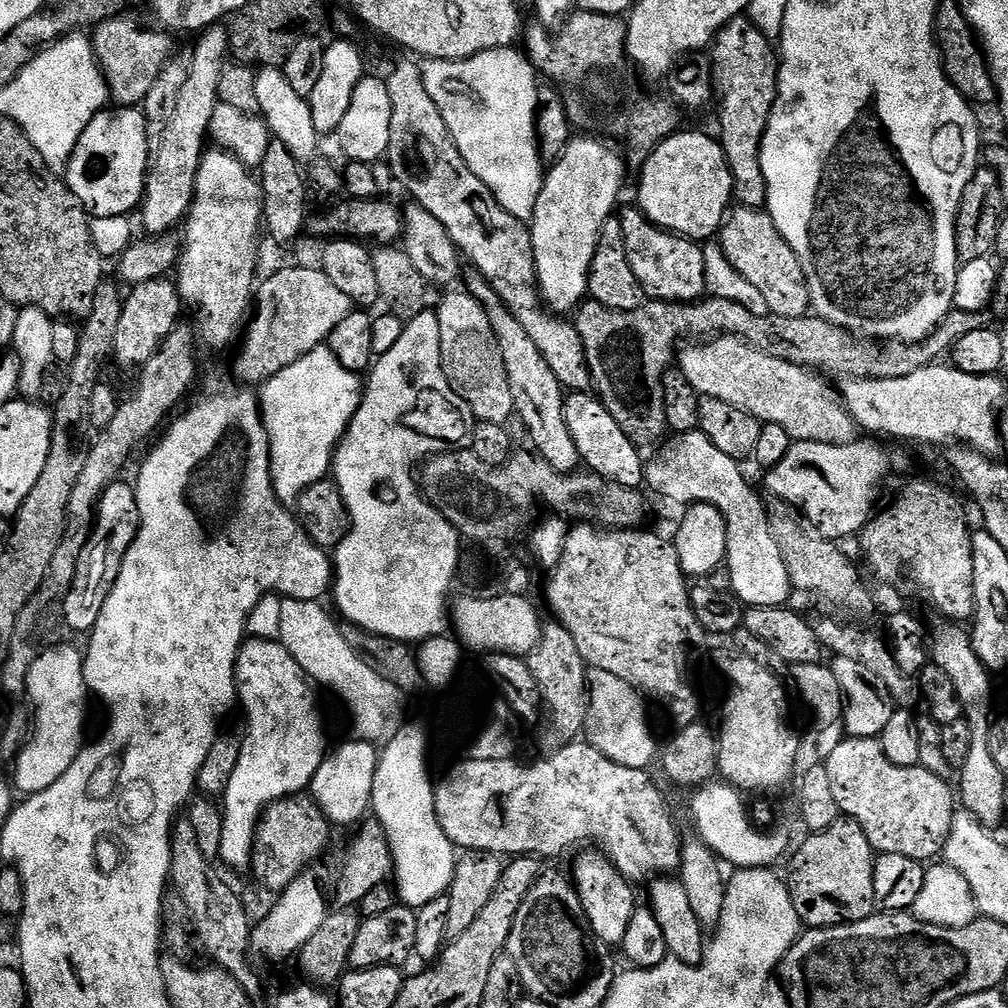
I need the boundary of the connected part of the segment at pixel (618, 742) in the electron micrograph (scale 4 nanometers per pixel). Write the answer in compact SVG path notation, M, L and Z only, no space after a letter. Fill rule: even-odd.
M593 669L589 673L588 707L584 736L604 757L628 769L650 768L658 754L655 740L650 736L646 720L645 701L639 692L605 671ZM592 681L597 682L592 685Z

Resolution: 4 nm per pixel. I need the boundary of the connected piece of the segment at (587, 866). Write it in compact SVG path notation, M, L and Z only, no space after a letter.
M592 850L581 851L575 857L575 859L577 858L576 869L570 872L576 893L582 902L582 910L590 922L592 934L603 944L623 945L626 930L630 927L630 918L634 918L638 907L636 896L632 893L633 885L625 880L603 855L597 854L595 851L592 851L593 853L588 851Z

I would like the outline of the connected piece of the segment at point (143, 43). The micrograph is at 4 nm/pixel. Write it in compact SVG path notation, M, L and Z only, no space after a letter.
M125 14L102 22L90 36L100 73L108 84L108 95L120 106L143 105L146 94L150 94L150 86L154 86L154 78L158 78L162 66L174 52L173 37L167 31L143 32L139 22L130 17Z

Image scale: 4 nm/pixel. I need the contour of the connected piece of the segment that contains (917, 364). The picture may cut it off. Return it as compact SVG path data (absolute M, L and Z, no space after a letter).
M726 298L701 299L699 302L681 302L679 304L669 304L667 300L648 300L641 304L638 310L630 310L629 312L611 312L606 306L602 306L598 301L589 299L580 305L574 313L574 323L578 334L582 338L582 346L584 347L584 361L588 363L588 375L590 377L590 388L595 395L599 396L600 401L606 406L606 410L610 410L610 414L614 414L614 422L618 422L618 426L622 426L622 430L637 444L637 446L645 446L644 444L659 445L661 441L669 435L670 429L666 422L666 406L664 405L664 376L670 371L674 364L674 357L678 352L678 345L687 341L689 338L715 338L721 334L726 336L737 336L740 340L752 345L752 347L762 350L766 354L774 358L780 358L791 364L797 364L799 368L815 370L817 373L823 374L825 377L844 376L848 380L881 380L882 378L902 378L914 374L914 370L922 370L928 368L931 364L937 363L941 358L947 357L952 351L952 346L958 338L962 338L962 334L970 334L970 330L978 330L985 327L985 317L978 312L957 312L955 310L949 312L948 317L944 319L935 330L926 337L925 340L919 341L915 346L909 346L904 342L860 342L864 344L856 344L857 337L851 332L847 332L844 328L839 328L821 320L815 314L809 314L802 318L782 318L781 316L767 315L759 316L758 314L750 314L750 310L746 310L746 306L738 306L738 302L726 302Z

